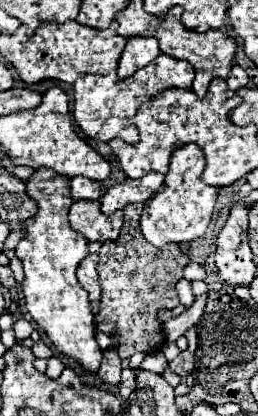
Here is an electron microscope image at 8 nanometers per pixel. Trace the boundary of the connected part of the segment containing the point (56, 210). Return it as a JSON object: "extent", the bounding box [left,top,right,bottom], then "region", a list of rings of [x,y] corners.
{"extent":[16,170,102,372],"region":[[[34,170],[34,174],[26,180],[26,194],[36,202],[38,212],[36,216],[28,218],[22,226],[22,240],[16,246],[16,256],[22,262],[24,268],[24,282],[22,282],[22,292],[26,298],[26,310],[30,312],[30,316],[38,322],[38,326],[48,334],[48,338],[52,340],[52,344],[56,346],[58,352],[76,358],[78,362],[82,362],[82,366],[90,372],[96,372],[102,360],[102,350],[94,338],[94,316],[90,312],[90,302],[88,302],[88,294],[86,290],[80,286],[78,278],[76,278],[76,268],[82,262],[82,258],[88,256],[88,240],[82,238],[82,234],[76,234],[76,230],[70,226],[68,222],[68,208],[72,206],[72,198],[70,198],[70,186],[68,186],[68,178],[62,174],[54,174],[54,170]]]}

